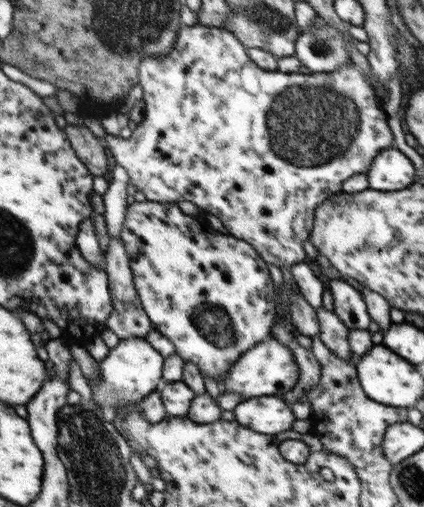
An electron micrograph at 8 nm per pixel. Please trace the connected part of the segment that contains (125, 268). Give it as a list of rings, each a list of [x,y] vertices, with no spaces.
[[[111,238],[107,252],[101,258],[105,271],[109,280],[109,291],[113,304],[113,311],[107,318],[107,328],[110,329],[121,340],[132,337],[145,338],[145,336],[153,329],[153,324],[146,314],[142,306],[140,297],[138,296],[133,281],[133,272],[130,268],[130,259],[125,251],[124,243],[115,238]]]

